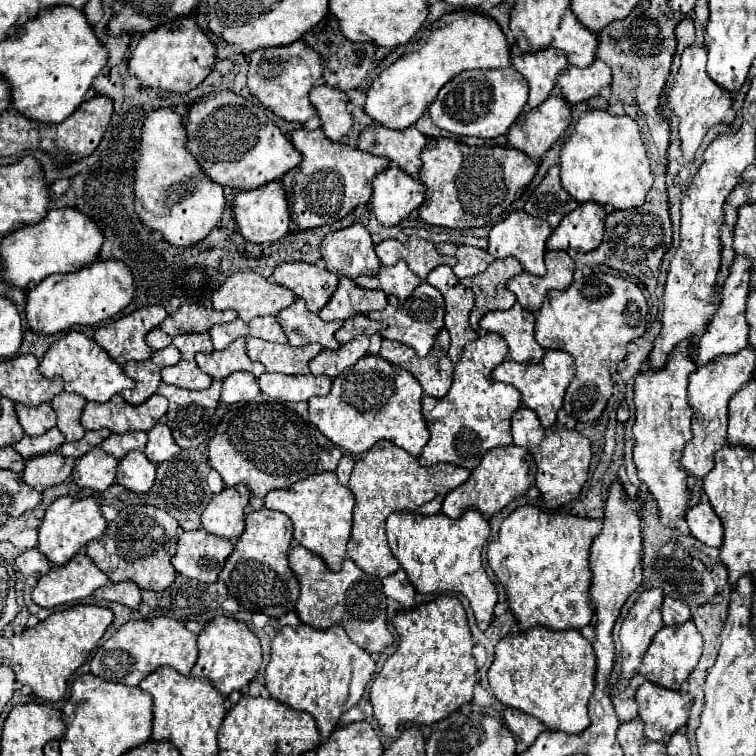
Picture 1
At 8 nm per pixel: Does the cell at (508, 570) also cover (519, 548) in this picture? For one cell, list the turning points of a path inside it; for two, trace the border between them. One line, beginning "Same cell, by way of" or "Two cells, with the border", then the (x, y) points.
Same cell, by way of (517, 560)

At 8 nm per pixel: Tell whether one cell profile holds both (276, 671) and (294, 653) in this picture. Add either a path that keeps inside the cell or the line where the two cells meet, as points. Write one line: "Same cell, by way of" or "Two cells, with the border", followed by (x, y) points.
Same cell, by way of (274, 671)

